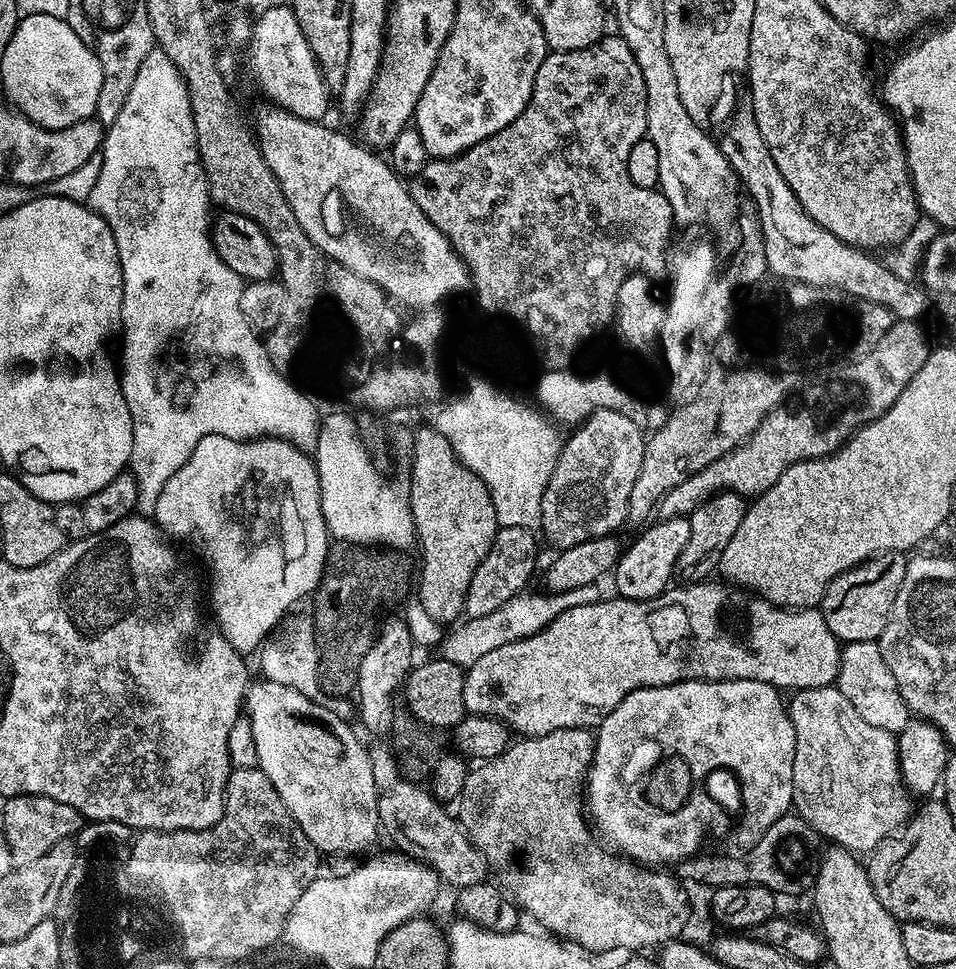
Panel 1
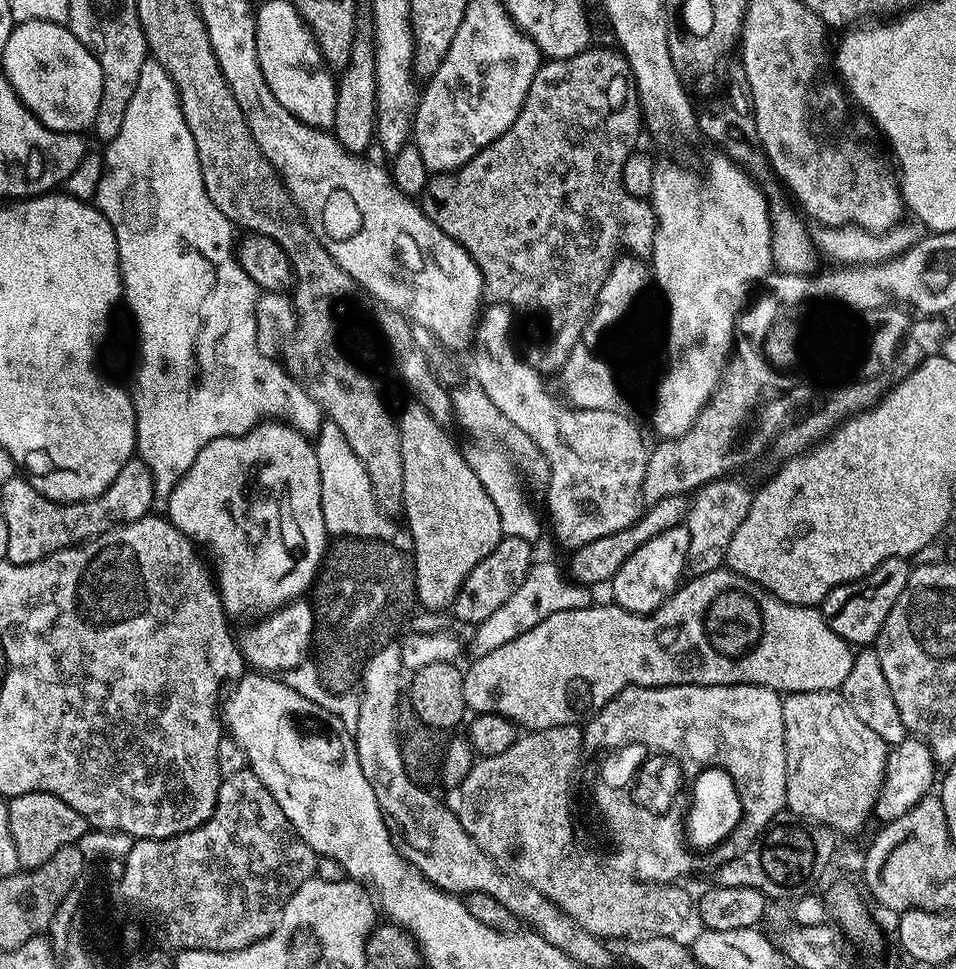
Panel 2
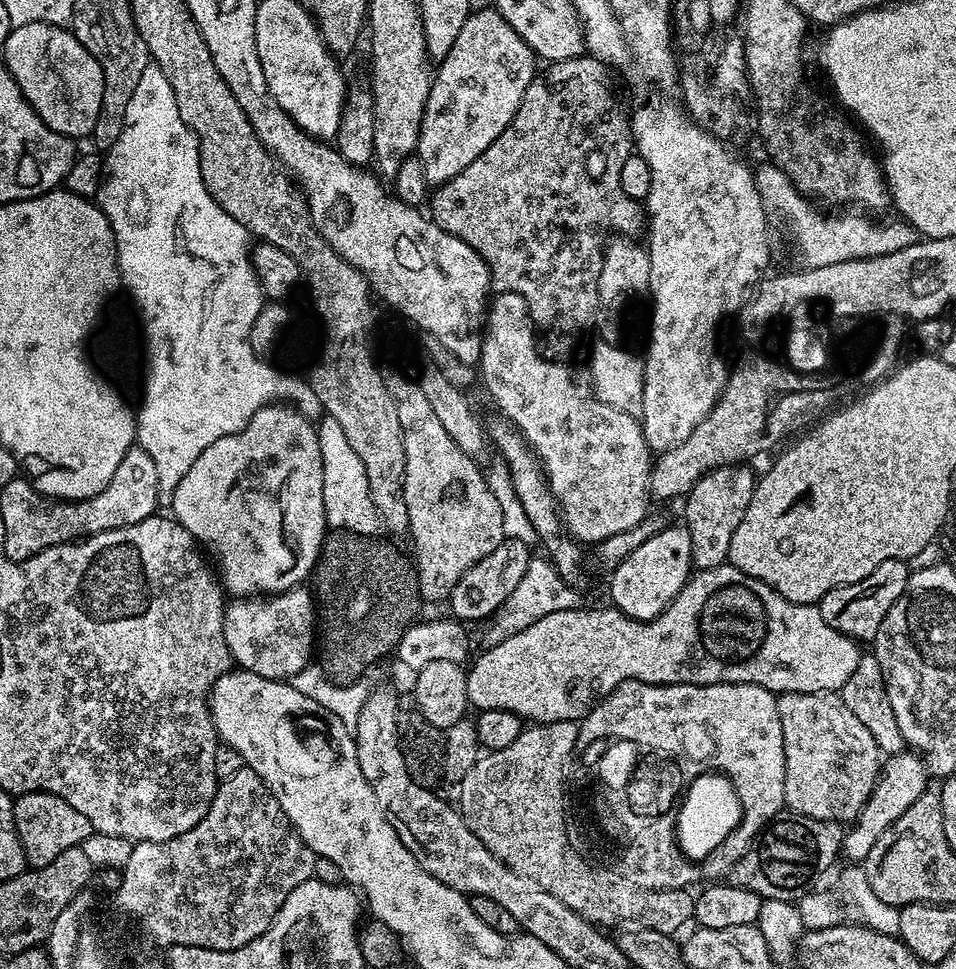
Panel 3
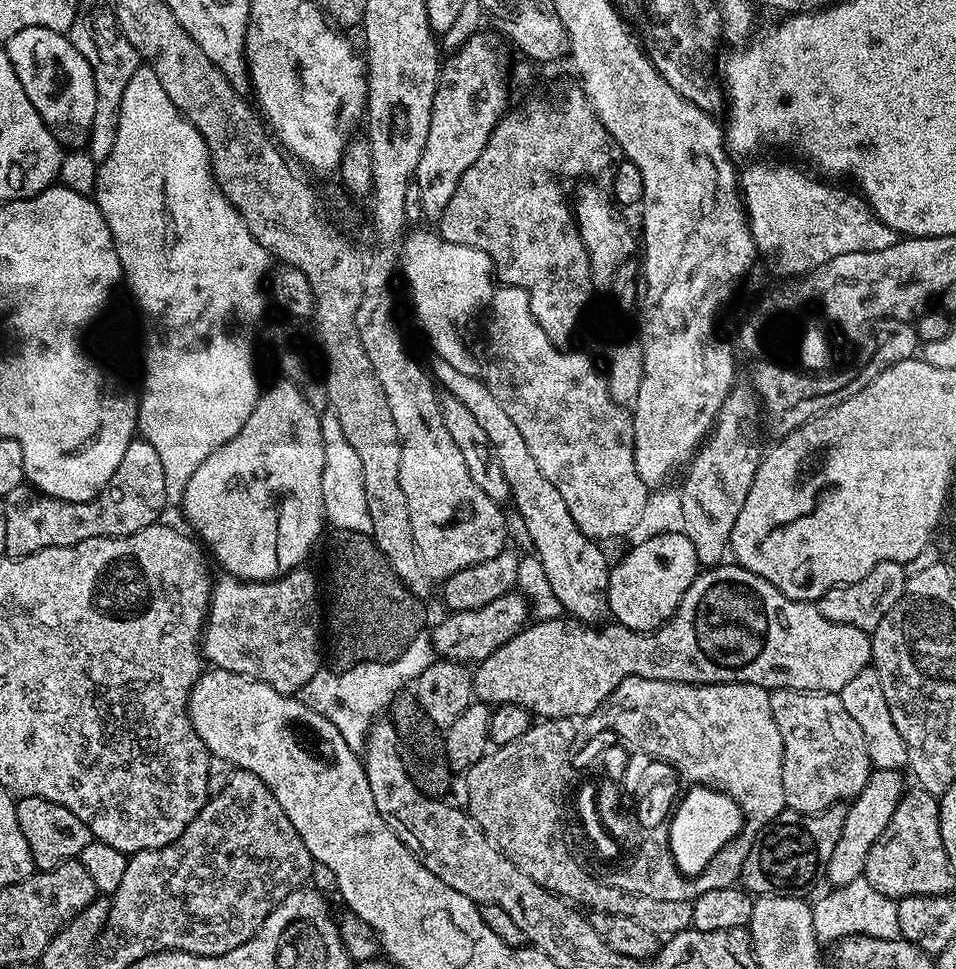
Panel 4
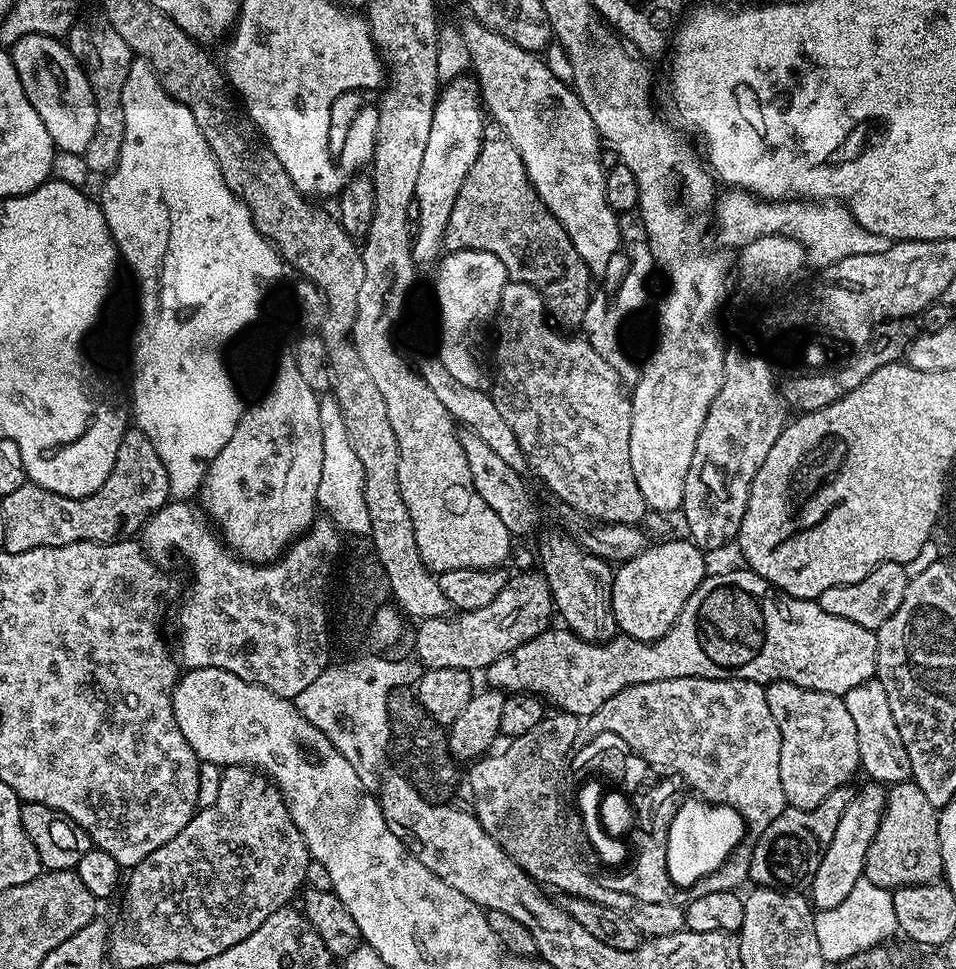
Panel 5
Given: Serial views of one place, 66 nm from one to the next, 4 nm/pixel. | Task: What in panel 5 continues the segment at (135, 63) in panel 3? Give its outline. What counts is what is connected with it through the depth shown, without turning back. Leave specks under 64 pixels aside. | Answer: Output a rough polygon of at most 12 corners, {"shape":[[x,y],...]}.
{"shape":[[77,19],[66,43],[98,110],[82,155],[115,170],[126,132],[122,86],[134,54],[108,20]]}

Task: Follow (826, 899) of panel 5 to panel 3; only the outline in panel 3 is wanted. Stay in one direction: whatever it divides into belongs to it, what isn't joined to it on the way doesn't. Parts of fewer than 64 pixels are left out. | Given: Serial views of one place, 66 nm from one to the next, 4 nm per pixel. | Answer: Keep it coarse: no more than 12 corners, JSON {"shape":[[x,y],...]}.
{"shape":[[912,750],[891,753],[866,806],[845,831],[843,855],[862,862],[927,791]]}

